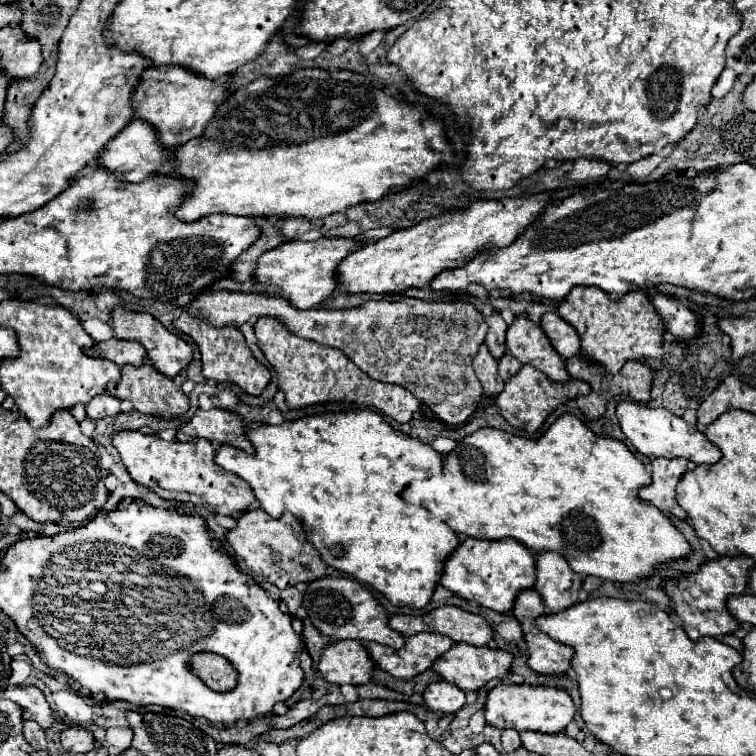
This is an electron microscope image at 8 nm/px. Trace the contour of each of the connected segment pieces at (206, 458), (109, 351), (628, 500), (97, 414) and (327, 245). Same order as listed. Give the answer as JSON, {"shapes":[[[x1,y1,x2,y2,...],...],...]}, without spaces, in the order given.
{"shapes":[[[121,431,113,439,113,447,119,451,121,461,127,467,131,479,139,485,149,487,163,499,203,505,211,513,233,517,239,517,239,513,253,509,255,497,249,483,221,469,213,461,215,447,211,441,193,439,189,443,179,443,143,435,141,431]],[[109,339,109,341,101,341,95,343,93,349,87,351,87,355,93,357,101,357,101,359,109,359,113,363,121,365,135,365,139,367,145,361,145,349,141,343,137,341,121,341,121,339]],[[563,415,539,439,527,439,489,427,479,429,461,439,453,453,445,455,441,479,413,481,409,489,403,491,403,499,425,507,461,535,489,541,511,537,531,551,561,553,579,575,639,583,641,579,651,577,653,569,661,569,669,561,691,555,691,545,671,519,657,507,639,499,639,489,649,483,649,471,625,443,597,437,575,415]],[[103,393,101,397,93,397,93,401,89,401,89,405,85,405,87,415,91,419,103,419,103,417,113,417,117,415,121,409,121,401,117,401,115,397,111,397,109,393]],[[321,237,317,241,285,241,279,247,263,253,257,259,257,269,253,279,261,285,273,285,279,289,279,295,285,297,297,309,319,307,337,287,335,269,349,253,359,249,361,243,353,239,329,239]]]}

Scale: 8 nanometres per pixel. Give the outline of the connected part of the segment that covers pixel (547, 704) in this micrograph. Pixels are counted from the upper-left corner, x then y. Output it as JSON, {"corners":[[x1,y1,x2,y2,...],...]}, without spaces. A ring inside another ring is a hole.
{"corners":[[501,683,487,693,485,719,497,729,539,731,539,733,561,733,575,715,575,705,567,691,557,687,531,687,531,685,509,685]]}

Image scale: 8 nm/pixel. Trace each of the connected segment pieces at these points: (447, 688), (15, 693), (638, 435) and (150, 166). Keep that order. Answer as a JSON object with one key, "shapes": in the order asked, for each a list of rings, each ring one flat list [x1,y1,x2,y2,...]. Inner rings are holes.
{"shapes":[[[435,681,423,693,425,705,437,713,457,713,465,705,465,693,447,681]],[[7,687,3,691,3,699,11,699,15,701,21,711,23,711,23,719,33,719,37,721,45,731,51,729,53,725,53,709,49,707,49,703,45,701,45,695,37,689,37,687]],[[623,401,617,407,617,419,619,427,625,433,625,437,631,441,631,445,647,455,647,457,665,457,665,459,675,459,675,457,685,457,687,461,695,465,713,465,721,459,721,451,717,445,713,445,697,425,685,423,681,417,669,413,667,409,651,409,639,403]],[[131,119,125,129,121,129,105,147,103,153,99,155,99,165,111,173,117,175,117,179,121,181,129,181,129,183,139,183,145,177,153,175,153,171,165,161,165,149,163,145,159,145,157,133,153,127,149,127,149,123,139,121,139,119]]]}

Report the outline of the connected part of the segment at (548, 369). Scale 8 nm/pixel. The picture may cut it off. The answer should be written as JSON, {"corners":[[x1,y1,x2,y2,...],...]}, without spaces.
{"corners":[[519,315,513,325,507,329,507,349,525,365,533,365,545,373,553,383,569,381,563,359,553,353,553,345,545,337,543,329,529,321,525,315]]}

